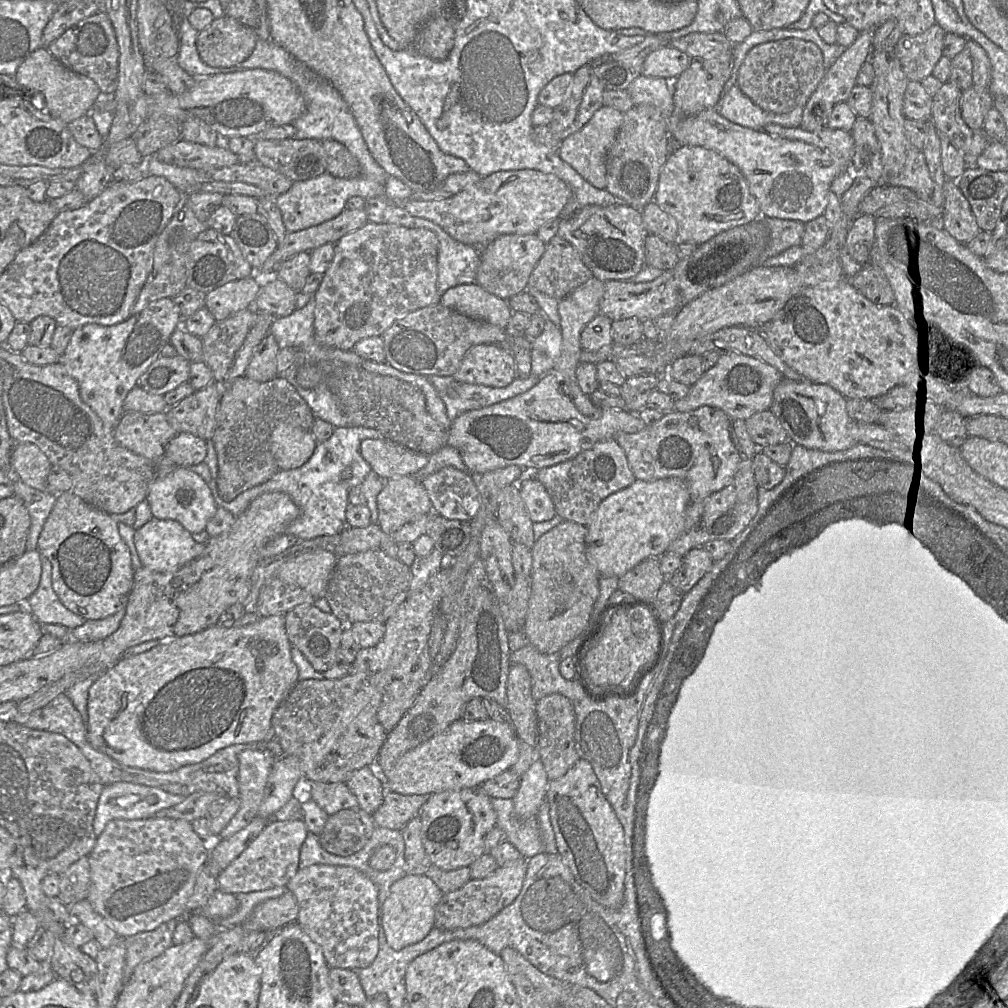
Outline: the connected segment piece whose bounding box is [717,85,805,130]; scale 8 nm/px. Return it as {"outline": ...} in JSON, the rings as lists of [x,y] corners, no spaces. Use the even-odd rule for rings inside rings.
{"outline":[[[735,85],[723,96],[717,111],[727,120],[753,130],[763,130],[768,124],[778,124],[787,128],[799,127],[805,107],[797,106],[784,114],[763,110]]]}

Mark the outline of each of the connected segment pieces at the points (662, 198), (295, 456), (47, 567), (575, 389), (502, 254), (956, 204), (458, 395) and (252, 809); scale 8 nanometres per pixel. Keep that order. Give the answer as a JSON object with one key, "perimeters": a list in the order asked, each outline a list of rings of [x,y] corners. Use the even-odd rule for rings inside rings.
{"perimeters":[[[[701,146],[674,147],[660,170],[653,201],[670,214],[678,226],[678,242],[701,245],[721,232],[755,221],[761,217],[759,204],[750,193],[743,173],[717,152]]],[[[289,423],[278,424],[271,434],[271,450],[279,470],[301,467],[310,459],[316,445],[310,431]]],[[[42,557],[41,566],[40,583],[26,602],[27,610],[42,625],[63,625],[70,630],[83,625],[85,619],[67,609],[53,590],[51,562]]],[[[591,277],[572,293],[559,300],[558,304],[562,349],[554,372],[559,376],[559,383],[564,393],[572,400],[581,414],[589,417],[598,417],[601,409],[594,405],[591,399],[589,399],[589,396],[581,391],[576,377],[576,369],[580,364],[580,355],[582,352],[580,344],[581,332],[583,328],[600,313],[600,300],[603,296],[604,288],[604,281]]],[[[503,234],[480,250],[475,283],[487,292],[508,300],[526,291],[529,277],[544,254],[546,243],[537,234]]],[[[947,179],[943,191],[942,226],[958,242],[967,244],[982,230],[957,182]]],[[[530,374],[526,378],[517,377],[511,384],[507,385],[506,387],[496,388],[485,385],[459,382],[453,376],[444,377],[434,375],[427,377],[443,400],[446,406],[447,416],[452,422],[464,412],[481,409],[522,394],[535,386],[542,378],[540,376]]],[[[246,749],[239,755],[238,799],[239,809],[218,835],[226,839],[247,826],[258,814],[266,784],[274,761],[263,749]]]]}

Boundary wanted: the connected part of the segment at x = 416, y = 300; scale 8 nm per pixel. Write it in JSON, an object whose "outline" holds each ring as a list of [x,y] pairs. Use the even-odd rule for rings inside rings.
{"outline":[[[367,222],[343,236],[335,244],[334,258],[314,293],[314,333],[317,342],[329,348],[352,350],[364,338],[382,336],[395,321],[407,314],[439,304],[442,294],[437,289],[438,252],[436,235],[424,228]]]}

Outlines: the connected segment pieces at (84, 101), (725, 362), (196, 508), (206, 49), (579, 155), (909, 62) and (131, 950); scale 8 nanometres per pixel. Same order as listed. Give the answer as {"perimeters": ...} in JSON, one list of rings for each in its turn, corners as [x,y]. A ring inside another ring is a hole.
{"perimeters":[[[[44,47],[35,50],[23,61],[14,78],[30,93],[41,93],[46,113],[66,125],[89,114],[101,94],[98,85],[92,79],[68,69]]],[[[733,352],[720,354],[716,364],[690,387],[689,393],[674,402],[674,410],[688,412],[701,406],[722,410],[730,419],[746,420],[753,414],[769,410],[776,386],[783,379],[774,367],[760,359]]],[[[176,467],[165,477],[155,477],[149,486],[146,501],[152,517],[158,520],[175,520],[191,534],[205,531],[218,506],[204,480],[189,468]]],[[[225,15],[199,32],[196,47],[205,64],[231,67],[240,65],[251,55],[258,38],[256,30]]],[[[603,105],[579,131],[565,138],[558,148],[562,160],[598,189],[606,188],[606,154],[624,121],[624,113]]],[[[936,22],[923,34],[903,35],[898,40],[893,49],[909,81],[920,82],[932,75],[943,56],[945,34]]],[[[171,919],[156,929],[140,932],[125,938],[126,961],[123,973],[124,985],[136,967],[163,954],[173,944],[173,933],[180,919]]]]}

